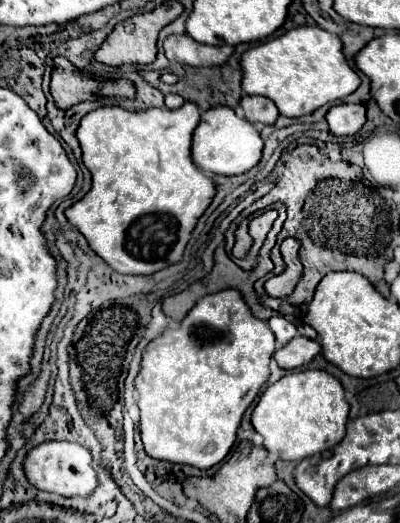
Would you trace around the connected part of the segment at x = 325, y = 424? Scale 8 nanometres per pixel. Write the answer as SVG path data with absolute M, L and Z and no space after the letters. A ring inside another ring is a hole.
M303 370L279 378L275 384L267 386L267 390L261 394L251 416L253 428L265 438L267 452L275 454L281 460L303 460L317 452L335 448L345 436L347 420L349 420L349 402L345 400L345 390L341 382L325 370Z

